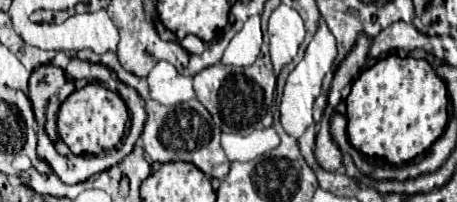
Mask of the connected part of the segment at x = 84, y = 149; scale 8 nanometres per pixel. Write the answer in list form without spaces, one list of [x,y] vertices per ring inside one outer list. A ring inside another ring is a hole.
[[[94,82],[94,84],[86,84],[82,90],[72,92],[62,102],[58,112],[58,134],[74,154],[98,156],[116,148],[122,142],[128,120],[130,114],[124,100],[116,92]]]

